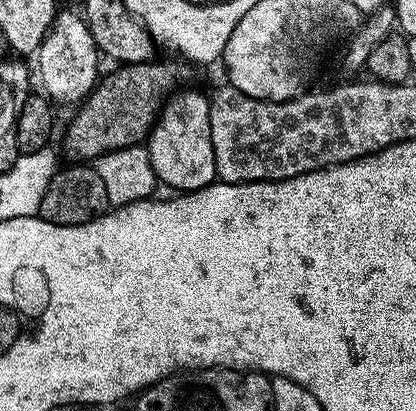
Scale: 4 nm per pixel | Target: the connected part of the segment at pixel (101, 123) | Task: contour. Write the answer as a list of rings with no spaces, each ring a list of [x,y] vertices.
[[[156,58],[149,63],[121,63],[113,67],[114,70],[108,77],[105,75],[102,82],[97,83],[75,109],[76,117],[69,122],[68,129],[64,132],[64,152],[69,156],[69,161],[94,162],[107,152],[140,146],[147,141],[164,101],[179,85],[176,83],[192,76],[191,67],[185,66],[179,59],[168,59],[172,60]]]

